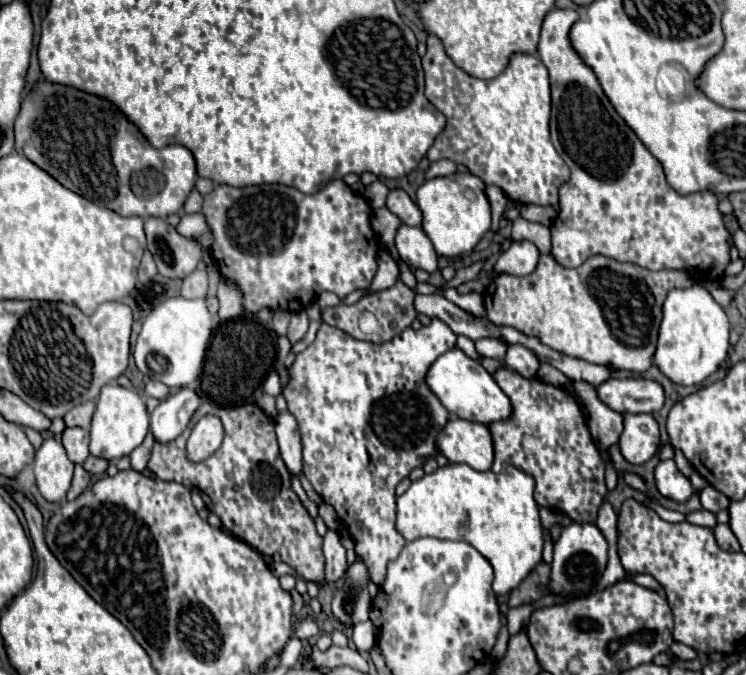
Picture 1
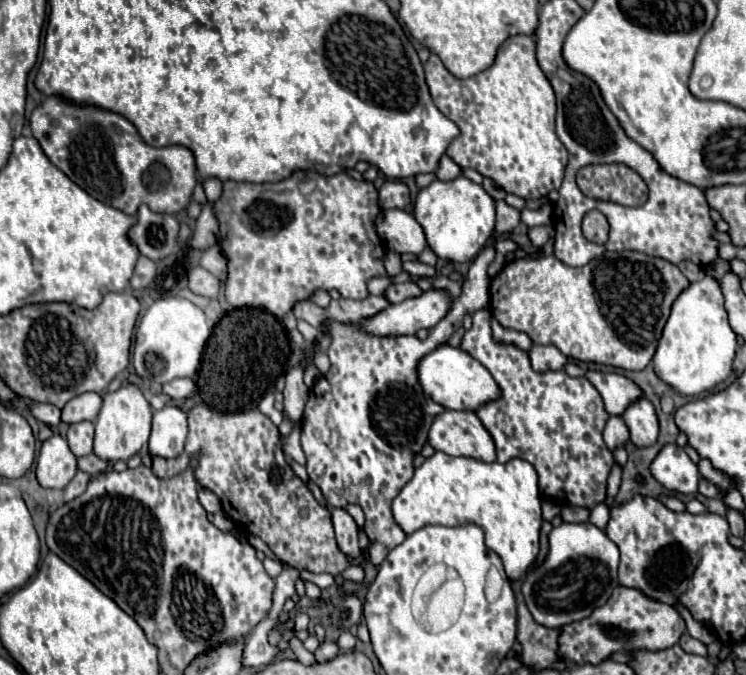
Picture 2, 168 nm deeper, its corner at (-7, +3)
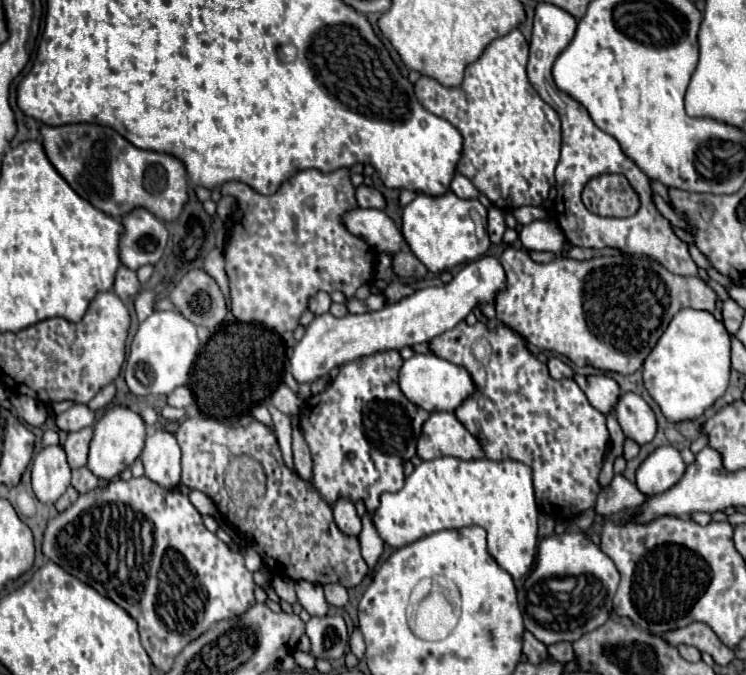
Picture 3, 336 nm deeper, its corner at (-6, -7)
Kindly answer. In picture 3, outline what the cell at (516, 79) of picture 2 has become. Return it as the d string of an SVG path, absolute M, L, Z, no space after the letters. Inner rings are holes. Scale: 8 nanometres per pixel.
M513 29L509 35L495 39L479 61L467 67L465 79L459 87L443 87L431 77L421 77L415 83L415 95L421 105L433 115L447 119L463 135L463 153L457 163L457 171L465 175L487 199L499 209L517 209L517 207L541 207L549 195L549 189L555 187L555 167L559 163L561 149L561 123L559 115L549 103L545 103L533 85L527 79L527 55L529 43L519 29Z

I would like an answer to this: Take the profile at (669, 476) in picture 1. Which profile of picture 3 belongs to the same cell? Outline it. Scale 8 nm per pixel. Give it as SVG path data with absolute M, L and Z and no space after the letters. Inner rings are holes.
M657 447L637 469L637 487L645 495L661 495L677 485L685 471L687 465L675 447Z

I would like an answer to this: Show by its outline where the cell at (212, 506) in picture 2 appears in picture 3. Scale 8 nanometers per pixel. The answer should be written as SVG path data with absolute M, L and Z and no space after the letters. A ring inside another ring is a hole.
M191 491L189 493L189 499L191 503L195 505L195 509L201 513L201 515L211 515L211 517L217 517L217 509L215 509L215 503L203 495L201 491Z

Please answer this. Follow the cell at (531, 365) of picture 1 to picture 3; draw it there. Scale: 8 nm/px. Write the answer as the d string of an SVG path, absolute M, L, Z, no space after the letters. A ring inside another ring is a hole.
M549 357L547 359L547 369L549 369L549 375L553 379L561 379L561 377L573 377L573 371L567 363L563 363L559 357Z

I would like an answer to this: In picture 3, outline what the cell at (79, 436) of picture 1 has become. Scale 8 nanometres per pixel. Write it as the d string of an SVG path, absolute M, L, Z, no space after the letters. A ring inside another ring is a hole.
M85 427L81 431L69 433L63 449L67 453L67 461L69 461L71 469L87 465L87 451L89 451L91 437L93 437L93 429L91 427Z

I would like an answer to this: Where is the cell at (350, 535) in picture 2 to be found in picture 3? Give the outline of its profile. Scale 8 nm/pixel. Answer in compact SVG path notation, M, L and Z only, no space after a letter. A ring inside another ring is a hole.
M339 499L337 505L333 507L333 517L335 517L335 523L341 529L341 533L351 535L351 537L359 535L359 531L361 531L361 519L357 517L355 505L351 501Z

